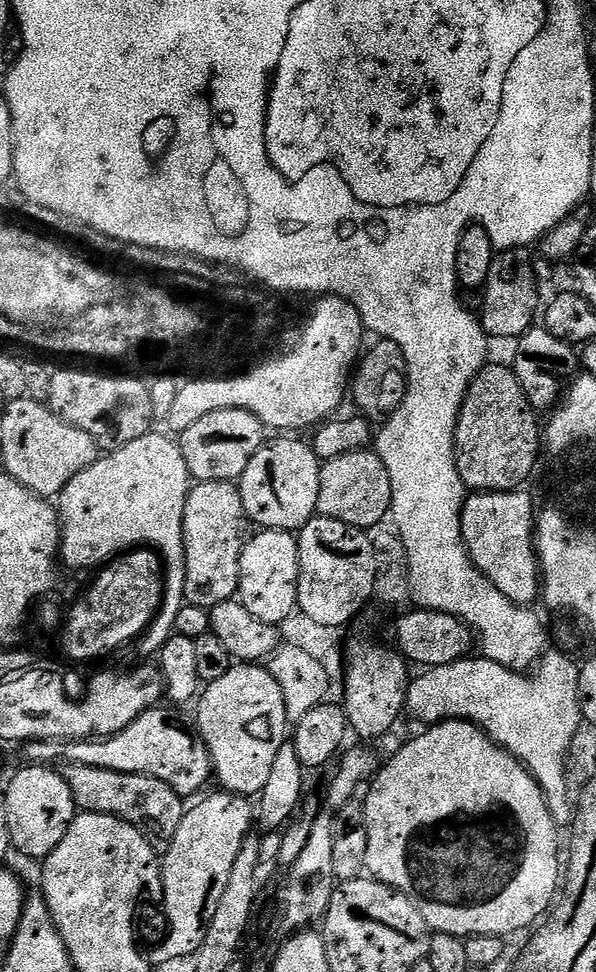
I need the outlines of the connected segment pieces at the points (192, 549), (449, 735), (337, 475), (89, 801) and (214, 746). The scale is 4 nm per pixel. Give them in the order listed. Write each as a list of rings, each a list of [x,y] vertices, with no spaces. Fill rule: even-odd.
[[[201,480],[189,487],[184,511],[184,597],[189,605],[211,610],[237,595],[244,545],[240,540],[243,524],[246,524],[246,517],[242,498],[233,481]]]
[[[446,720],[431,725],[421,736],[414,737],[383,768],[384,765],[375,773],[371,781],[372,789],[369,790],[368,797],[363,797],[362,800],[368,827],[366,868],[381,884],[387,884],[389,888],[394,888],[413,900],[416,903],[416,909],[422,914],[422,918],[428,923],[433,933],[441,932],[461,938],[470,936],[508,938],[514,932],[524,932],[528,927],[531,929],[553,907],[558,896],[554,886],[562,880],[562,865],[561,858],[556,855],[555,833],[558,827],[555,820],[550,820],[548,817],[550,811],[547,810],[546,798],[538,782],[525,770],[523,764],[512,757],[506,749],[495,744],[477,724],[471,724],[469,720]]]
[[[359,450],[347,452],[333,460],[323,461],[320,470],[320,489],[318,490],[317,513],[326,518],[334,518],[338,522],[346,522],[355,528],[372,530],[375,524],[380,524],[392,510],[392,487],[390,474],[386,474],[386,466],[375,450]]]
[[[73,763],[67,767],[68,769],[63,769],[62,775],[70,786],[70,794],[80,812],[97,812],[125,820],[139,830],[157,850],[163,849],[172,841],[184,817],[186,800],[173,788],[166,786],[166,782],[153,776],[122,774],[109,768]]]
[[[237,663],[223,678],[218,678],[218,682],[207,685],[199,693],[195,708],[194,728],[208,748],[215,779],[220,779],[219,787],[223,791],[245,798],[252,798],[261,793],[269,781],[274,758],[277,757],[278,750],[282,749],[290,732],[282,689],[271,676],[269,669],[259,663]]]

